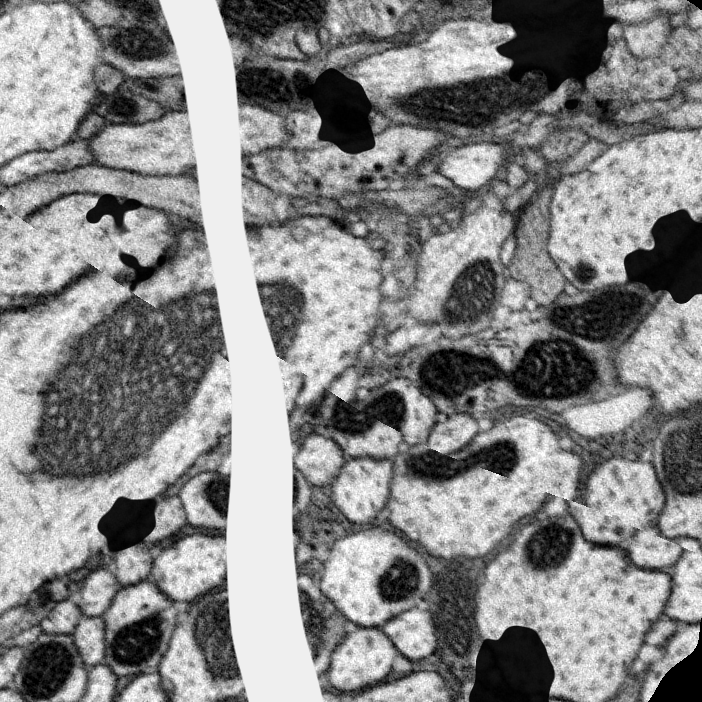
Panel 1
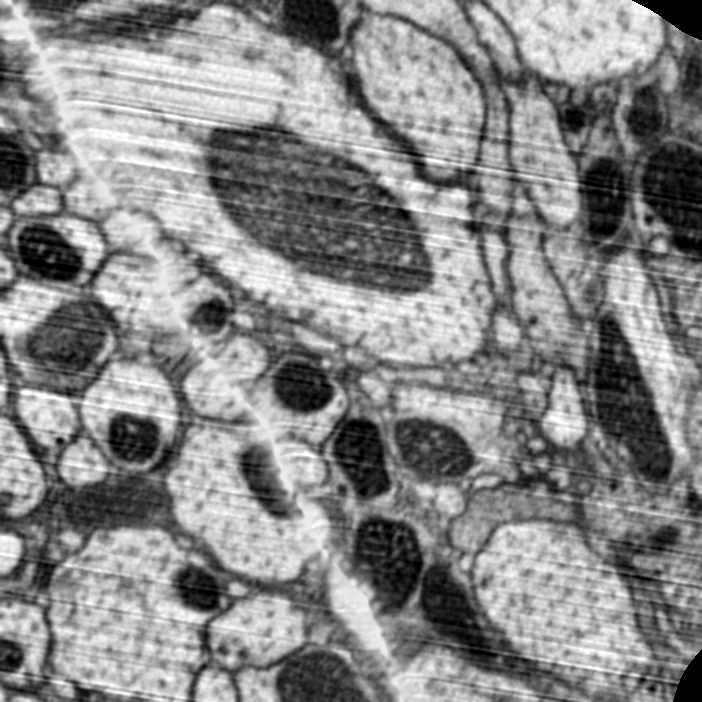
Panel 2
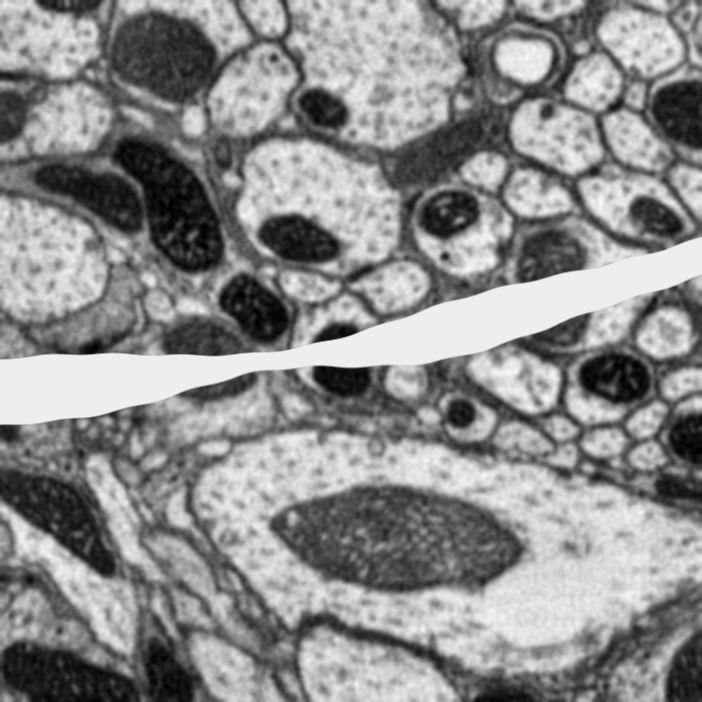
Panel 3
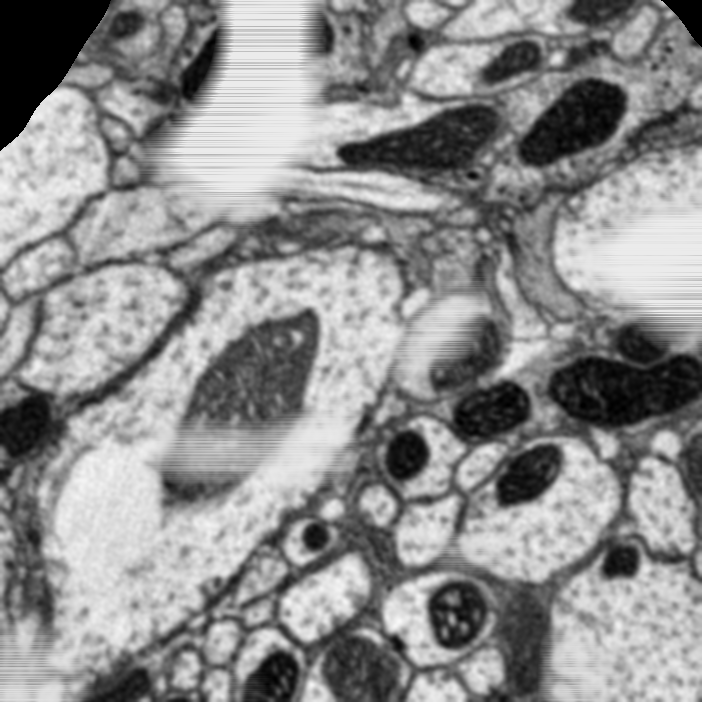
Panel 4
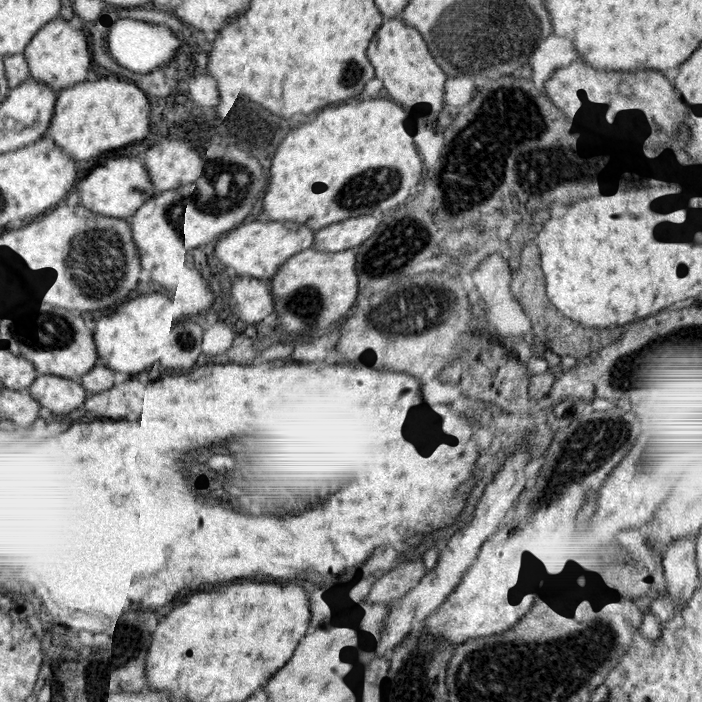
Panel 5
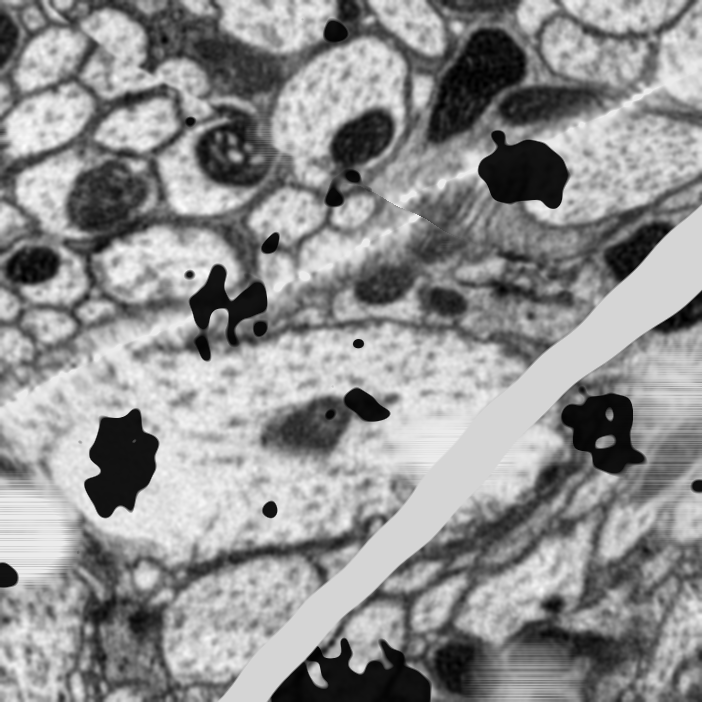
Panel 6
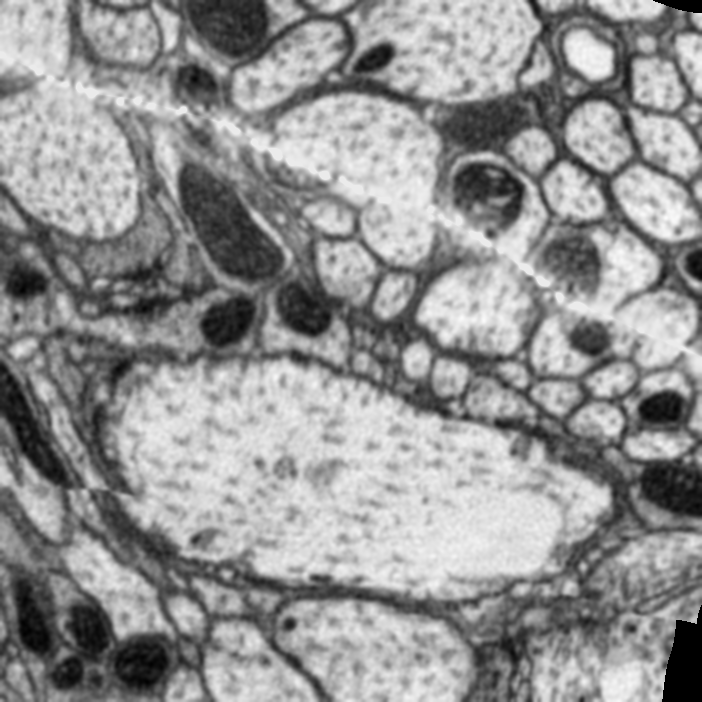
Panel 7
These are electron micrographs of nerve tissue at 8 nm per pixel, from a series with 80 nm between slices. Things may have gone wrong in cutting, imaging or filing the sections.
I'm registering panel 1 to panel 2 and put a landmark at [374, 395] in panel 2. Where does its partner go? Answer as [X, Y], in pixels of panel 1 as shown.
[404, 352]

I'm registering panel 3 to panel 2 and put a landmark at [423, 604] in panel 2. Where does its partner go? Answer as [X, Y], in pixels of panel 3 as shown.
[134, 202]

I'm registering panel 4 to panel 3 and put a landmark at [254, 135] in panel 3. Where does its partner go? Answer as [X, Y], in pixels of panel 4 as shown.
[625, 493]

